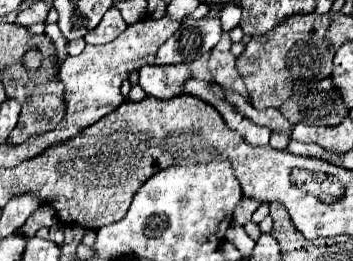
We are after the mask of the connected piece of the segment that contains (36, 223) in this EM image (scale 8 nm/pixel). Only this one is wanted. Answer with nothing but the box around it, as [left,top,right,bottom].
[19,206,57,238]

